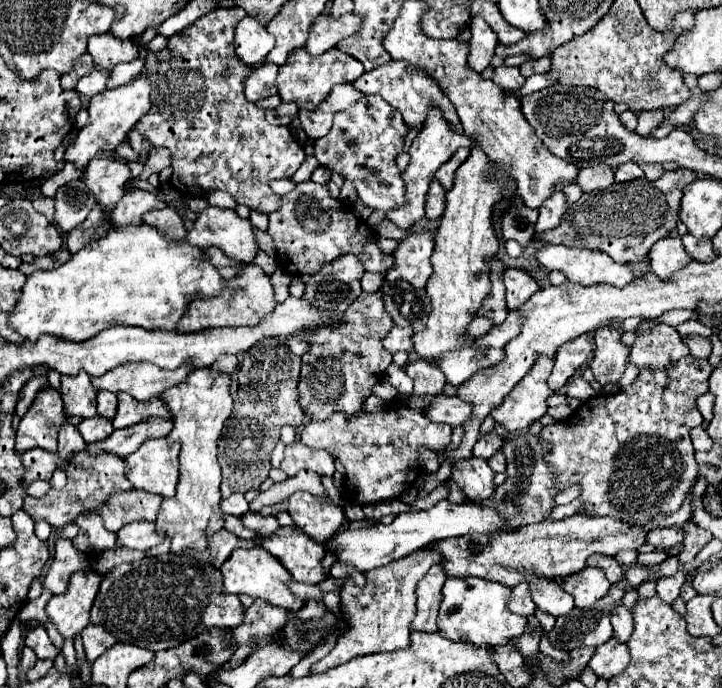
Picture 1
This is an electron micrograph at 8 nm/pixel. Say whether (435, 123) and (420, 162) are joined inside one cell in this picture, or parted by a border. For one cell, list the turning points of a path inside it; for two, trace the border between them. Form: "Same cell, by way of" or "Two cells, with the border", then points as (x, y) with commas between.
Same cell, by way of (430, 143)

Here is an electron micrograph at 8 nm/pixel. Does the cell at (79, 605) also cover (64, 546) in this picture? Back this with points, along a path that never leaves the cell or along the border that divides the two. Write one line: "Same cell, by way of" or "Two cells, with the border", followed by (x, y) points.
Two cells, with the border (54, 596), (64, 595), (67, 592), (69, 586), (69, 579), (71, 578), (71, 575), (73, 573), (76, 573), (80, 570), (88, 570), (90, 568)

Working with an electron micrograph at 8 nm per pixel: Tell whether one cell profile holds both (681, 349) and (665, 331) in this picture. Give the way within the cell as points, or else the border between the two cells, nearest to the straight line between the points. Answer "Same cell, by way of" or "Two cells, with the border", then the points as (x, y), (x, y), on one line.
Same cell, by way of (673, 339)

